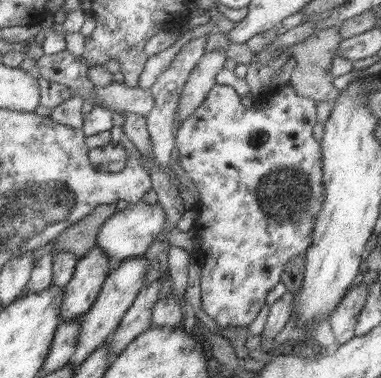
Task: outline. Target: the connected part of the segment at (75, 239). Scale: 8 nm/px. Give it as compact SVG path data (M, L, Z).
M99 204L91 209L83 219L65 228L54 239L53 250L51 255L57 255L62 252L69 253L77 260L94 247L95 238L99 227L103 225L103 221L113 215L115 204Z

